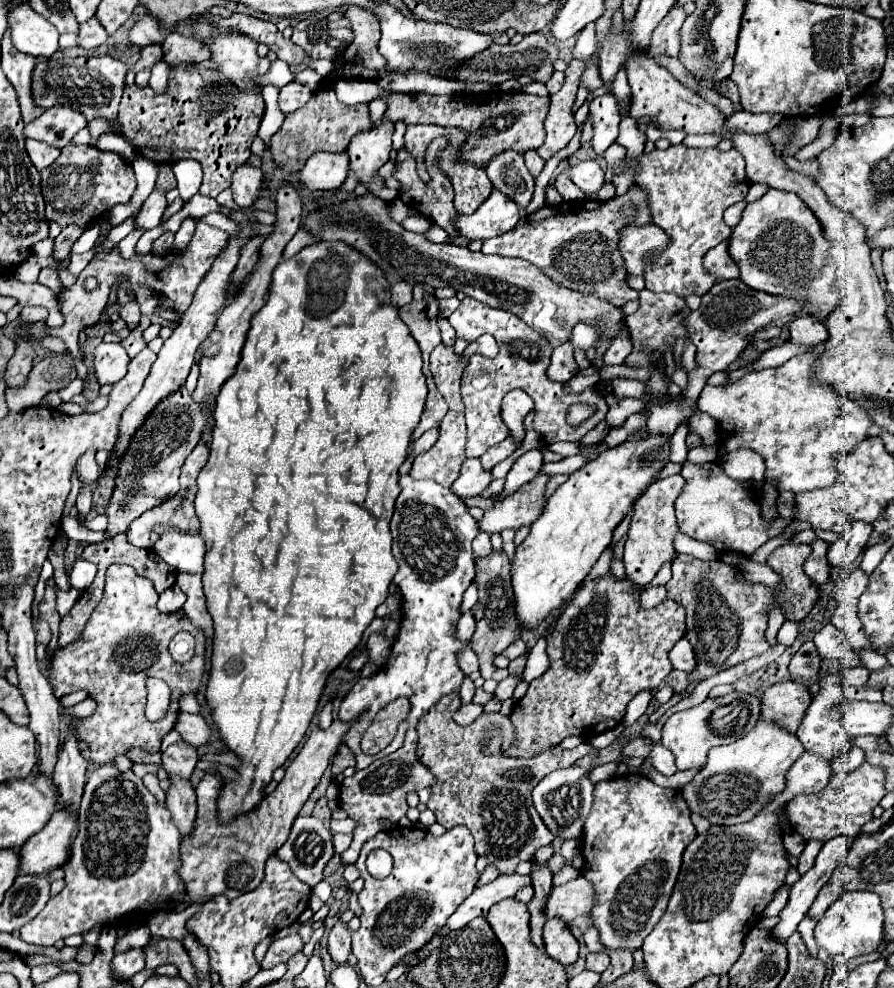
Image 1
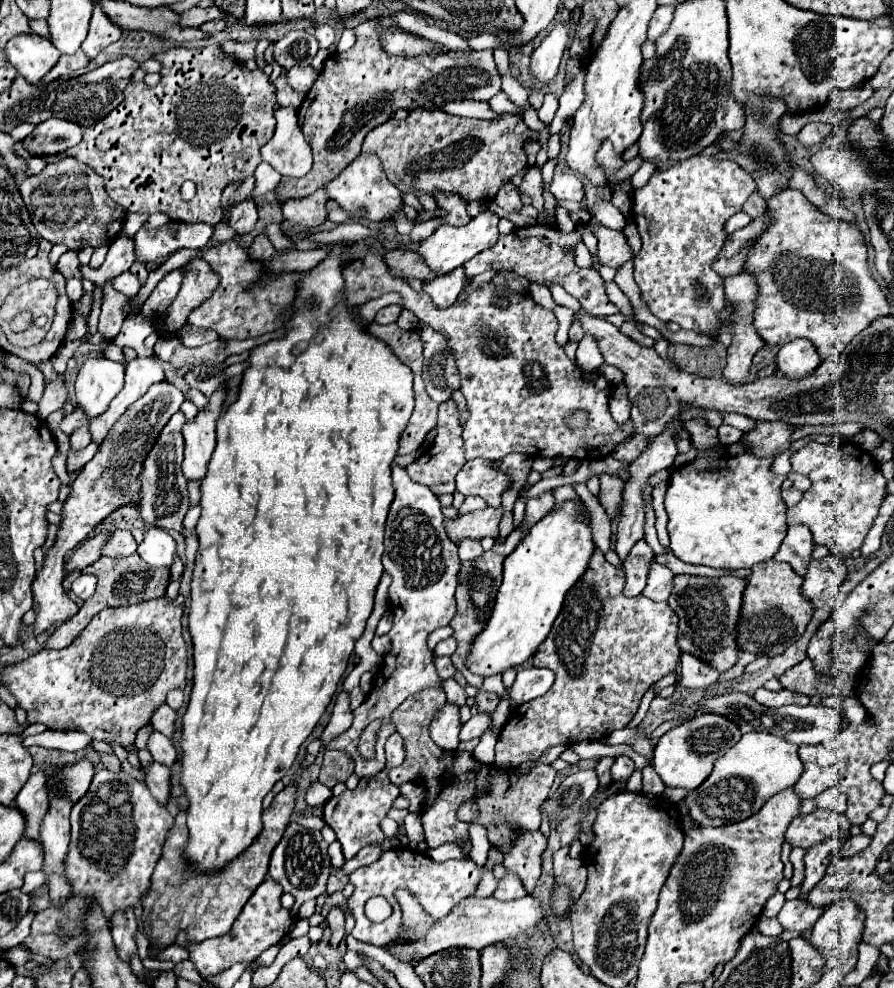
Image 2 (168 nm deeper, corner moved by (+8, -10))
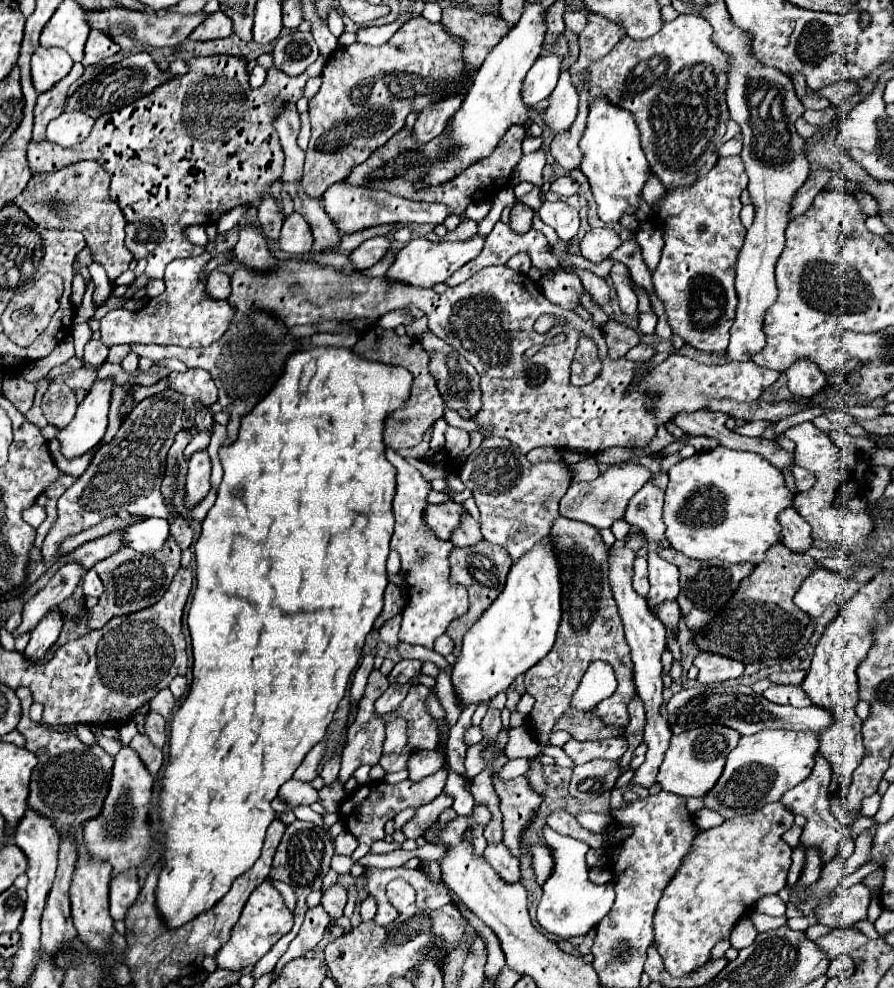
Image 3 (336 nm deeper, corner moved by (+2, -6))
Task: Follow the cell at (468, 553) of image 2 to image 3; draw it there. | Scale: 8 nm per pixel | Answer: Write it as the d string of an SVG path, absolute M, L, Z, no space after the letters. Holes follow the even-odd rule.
M466 513L462 517L462 523L458 529L454 529L454 535L450 535L450 541L456 545L456 547L470 547L474 545L476 541L482 539L482 533L480 533L480 525L478 521Z

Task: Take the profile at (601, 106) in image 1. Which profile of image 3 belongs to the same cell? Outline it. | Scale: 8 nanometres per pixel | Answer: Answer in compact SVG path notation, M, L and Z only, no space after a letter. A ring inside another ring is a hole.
M740 155L736 157L720 157L714 169L698 179L690 187L678 187L676 191L668 191L664 199L660 201L660 211L658 219L662 221L664 227L664 251L660 265L652 273L654 279L654 289L656 295L662 299L666 305L666 315L668 315L668 325L672 333L680 335L684 343L688 343L694 349L714 353L714 355L724 355L728 347L728 329L734 323L736 315L736 289L734 289L734 279L736 279L736 259L738 253L744 245L744 235L746 229L740 223L740 193L748 187L748 175L744 171L744 163Z

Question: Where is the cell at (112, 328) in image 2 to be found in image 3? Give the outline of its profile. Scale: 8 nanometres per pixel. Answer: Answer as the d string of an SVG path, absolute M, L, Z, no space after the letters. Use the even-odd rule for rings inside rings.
M202 253L198 257L172 261L164 273L163 279L166 284L164 293L151 298L143 310L108 311L108 315L100 319L100 341L106 347L120 343L208 347L212 341L220 339L234 317L234 307L228 301L212 299L206 293L206 279L210 275L210 271L206 271L206 263L210 259L212 259L210 253Z

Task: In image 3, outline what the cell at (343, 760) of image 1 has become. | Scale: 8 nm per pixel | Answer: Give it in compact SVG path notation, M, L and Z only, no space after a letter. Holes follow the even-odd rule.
M334 781L330 787L322 787L322 791L318 793L318 801L320 801L320 805L324 807L324 815L326 815L326 813L336 813L338 807L342 805L342 801L344 801L346 797L348 797L348 795L346 795L344 787L342 787L338 781Z

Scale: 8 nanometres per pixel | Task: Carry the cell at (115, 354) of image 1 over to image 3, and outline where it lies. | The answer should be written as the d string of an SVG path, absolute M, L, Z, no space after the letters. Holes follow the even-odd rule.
M110 379L94 381L92 391L78 405L74 419L56 435L56 439L60 441L60 453L66 459L82 457L104 437L108 425L112 387L114 385Z

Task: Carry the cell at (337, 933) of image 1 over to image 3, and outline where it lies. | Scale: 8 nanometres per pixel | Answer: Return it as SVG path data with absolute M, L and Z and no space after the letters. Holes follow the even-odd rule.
M340 883L330 885L322 893L322 907L328 911L328 915L342 915L344 907L346 907L346 901L348 901L346 889Z

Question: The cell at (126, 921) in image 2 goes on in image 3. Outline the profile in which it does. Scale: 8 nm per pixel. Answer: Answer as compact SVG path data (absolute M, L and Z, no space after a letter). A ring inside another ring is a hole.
M124 871L122 875L114 875L110 881L110 915L114 921L122 921L130 903L140 893L136 871Z

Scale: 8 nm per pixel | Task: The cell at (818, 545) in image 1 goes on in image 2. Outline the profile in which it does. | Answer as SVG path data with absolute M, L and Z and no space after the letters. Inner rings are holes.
M804 525L788 527L788 535L782 541L774 559L788 561L792 565L792 569L800 577L804 577L808 571L808 563L812 561L812 549L814 549L814 541L812 541L808 527L804 527Z

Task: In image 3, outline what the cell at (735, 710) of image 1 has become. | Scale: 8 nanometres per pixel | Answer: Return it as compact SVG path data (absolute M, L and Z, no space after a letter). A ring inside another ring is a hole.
M704 725L698 729L684 731L670 739L670 747L660 765L656 783L662 791L680 795L680 797L704 797L720 779L728 753L738 745L740 733L724 725Z

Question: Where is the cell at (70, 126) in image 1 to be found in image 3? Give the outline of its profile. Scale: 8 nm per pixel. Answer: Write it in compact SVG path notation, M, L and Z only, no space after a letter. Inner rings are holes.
M64 111L58 119L54 119L48 125L46 137L52 143L58 143L62 147L74 147L82 143L94 125L94 119L88 117L82 111Z

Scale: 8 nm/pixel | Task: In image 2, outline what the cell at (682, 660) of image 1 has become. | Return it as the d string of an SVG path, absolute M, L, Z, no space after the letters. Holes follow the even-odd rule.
M682 653L680 657L680 685L688 689L706 689L716 683L720 673L710 665L702 663L700 659Z

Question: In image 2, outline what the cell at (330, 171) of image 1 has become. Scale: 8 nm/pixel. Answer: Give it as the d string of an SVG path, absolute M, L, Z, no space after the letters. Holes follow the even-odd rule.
M320 187L316 189L312 195L302 197L302 199L288 199L282 205L282 213L284 213L284 223L282 223L282 231L286 233L292 225L302 225L302 233L308 229L314 229L318 225L322 225L328 217L326 211L326 203L328 203L328 195L326 189Z

